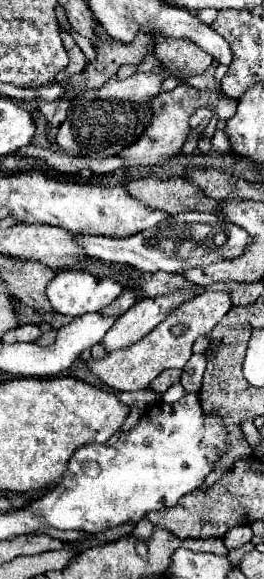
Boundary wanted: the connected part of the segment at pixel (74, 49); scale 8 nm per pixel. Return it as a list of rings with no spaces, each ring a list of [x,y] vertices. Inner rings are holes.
[[[62,31],[60,37],[62,37],[64,47],[66,47],[66,51],[68,51],[68,57],[70,57],[70,63],[68,63],[68,67],[64,69],[64,73],[66,73],[66,77],[72,77],[72,75],[80,73],[80,71],[86,67],[88,61],[86,61],[86,57],[84,57],[84,53],[80,51],[80,47],[76,45],[76,41],[70,37],[68,31]]]

